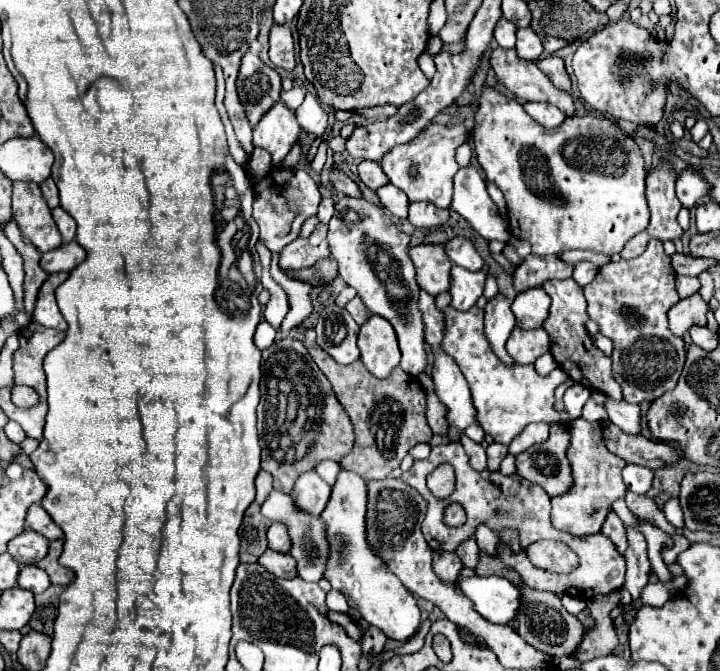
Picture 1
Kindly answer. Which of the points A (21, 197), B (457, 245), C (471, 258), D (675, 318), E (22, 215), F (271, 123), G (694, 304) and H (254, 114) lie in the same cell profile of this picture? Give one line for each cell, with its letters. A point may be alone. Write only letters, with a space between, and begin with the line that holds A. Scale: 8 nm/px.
A E
B C
D G
F
H

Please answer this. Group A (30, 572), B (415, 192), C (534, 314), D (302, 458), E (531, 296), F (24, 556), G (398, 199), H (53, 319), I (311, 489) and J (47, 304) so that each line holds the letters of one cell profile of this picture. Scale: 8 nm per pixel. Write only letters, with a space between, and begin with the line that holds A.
A
B
C E
D
F
G
H J
I

